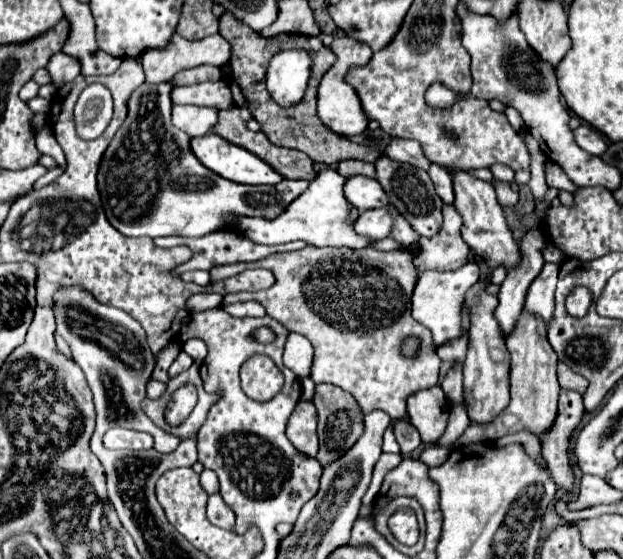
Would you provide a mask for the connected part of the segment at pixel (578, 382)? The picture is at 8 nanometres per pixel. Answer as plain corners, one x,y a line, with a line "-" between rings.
565,363
557,365
557,377
559,377
559,385
565,389
575,389
579,393
583,393
587,389
587,379
583,375
577,375
575,371
567,369

